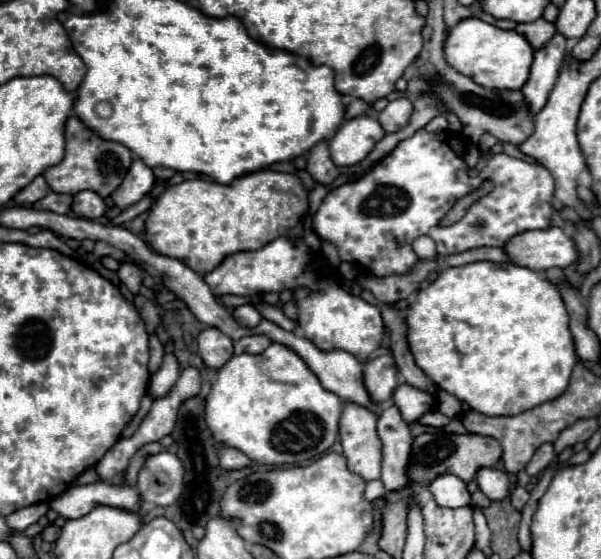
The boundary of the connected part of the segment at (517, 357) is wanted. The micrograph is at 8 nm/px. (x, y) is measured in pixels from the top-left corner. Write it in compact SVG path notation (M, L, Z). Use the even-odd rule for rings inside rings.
M478 261L478 263L468 263L462 267L448 267L444 271L438 273L436 279L426 281L414 295L414 301L408 305L406 313L406 327L410 327L406 339L408 339L408 347L414 355L416 365L426 373L426 377L430 377L440 389L444 389L446 393L454 395L458 401L464 401L470 405L470 409L482 413L482 415L520 415L522 411L528 411L544 401L552 401L558 395L564 393L564 389L568 387L568 379L570 373L576 365L576 353L574 353L574 341L568 329L568 313L566 307L562 303L562 297L556 289L554 283L550 283L548 279L540 279L538 273L526 269L526 267L518 267L512 263L490 263L490 261Z

